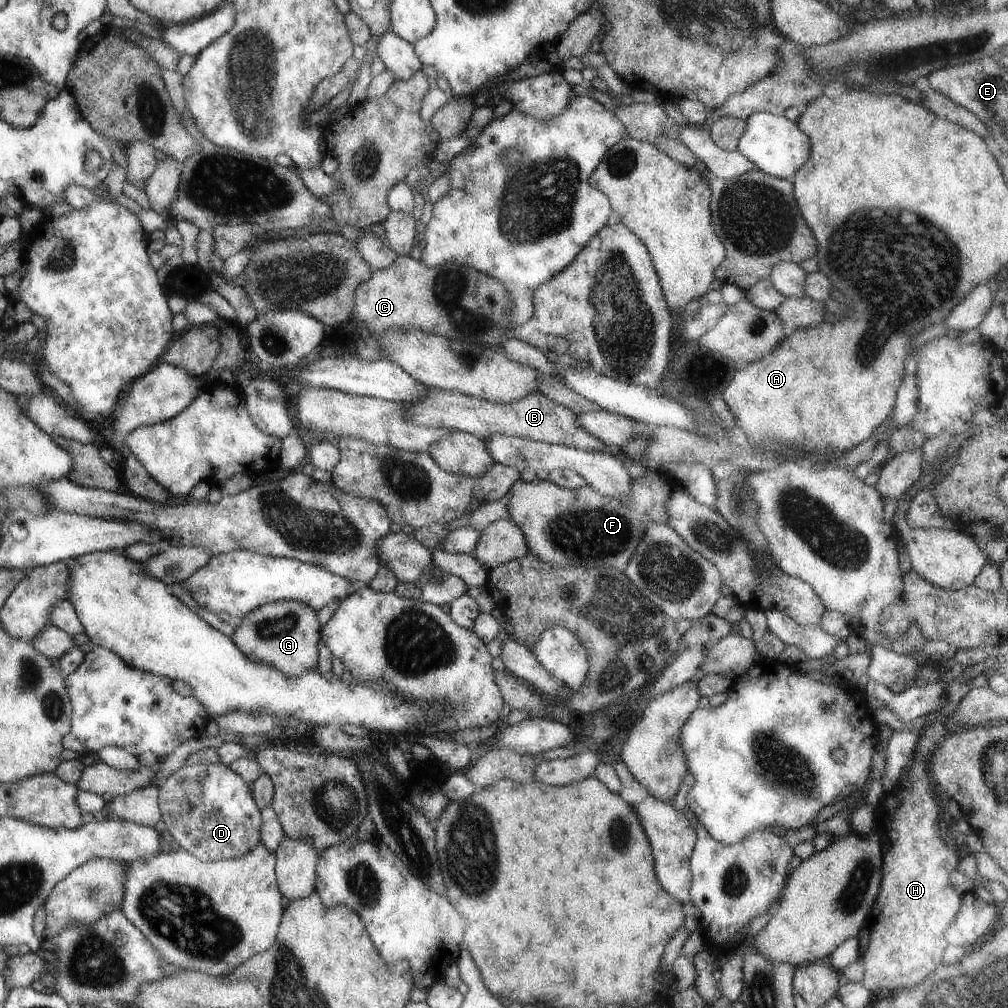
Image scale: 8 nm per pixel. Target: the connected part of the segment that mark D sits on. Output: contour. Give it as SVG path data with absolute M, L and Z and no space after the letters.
M221 763L183 765L158 786L158 807L164 827L197 860L239 858L259 843L259 809L242 780Z

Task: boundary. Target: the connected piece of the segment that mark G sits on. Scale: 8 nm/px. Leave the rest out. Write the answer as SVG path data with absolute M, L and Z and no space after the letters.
M283 600L264 604L240 619L235 632L229 636L237 650L253 662L275 666L283 676L295 678L317 664L317 642L321 639L317 612L303 602Z

